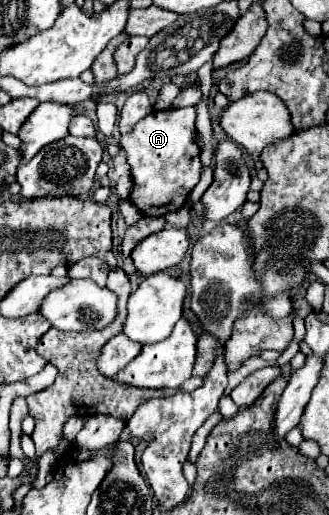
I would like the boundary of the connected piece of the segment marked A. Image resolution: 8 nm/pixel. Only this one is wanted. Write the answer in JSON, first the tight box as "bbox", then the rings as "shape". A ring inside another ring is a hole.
{"bbox":[120,107,202,217],"shape":[[[196,107],[152,111],[150,115],[136,123],[128,137],[120,139],[134,181],[130,199],[144,215],[160,217],[174,209],[180,209],[186,197],[190,195],[190,189],[200,181],[202,169],[198,159],[200,149],[194,143],[196,137],[194,119]]]}

